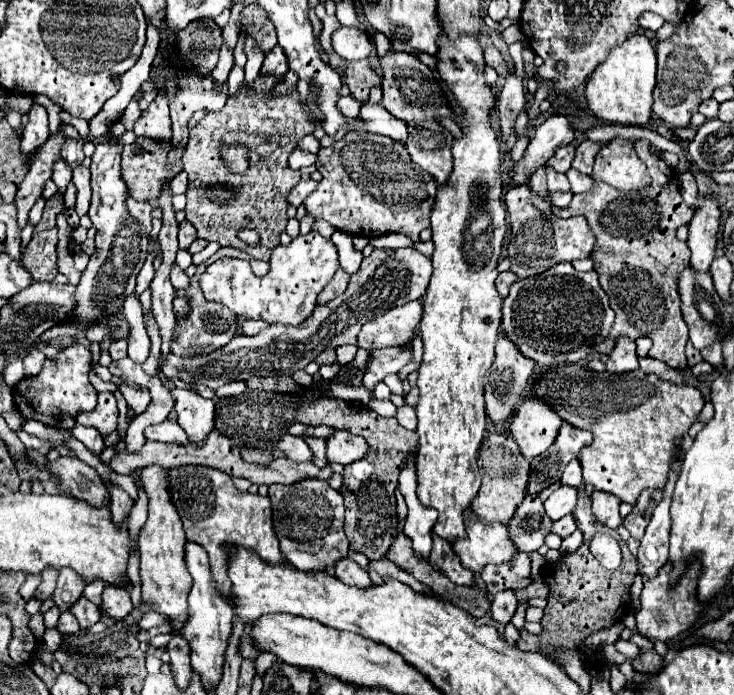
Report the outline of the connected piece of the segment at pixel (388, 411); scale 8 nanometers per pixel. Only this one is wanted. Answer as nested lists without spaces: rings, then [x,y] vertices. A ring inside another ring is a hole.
[[[372,398],[368,407],[383,417],[393,417],[397,411],[397,407],[389,400],[378,400]]]

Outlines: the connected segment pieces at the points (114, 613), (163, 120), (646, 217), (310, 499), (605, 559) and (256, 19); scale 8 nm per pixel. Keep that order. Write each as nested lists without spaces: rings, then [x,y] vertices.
[[[105,586],[99,610],[103,610],[107,616],[111,616],[115,620],[123,620],[133,610],[129,592],[125,592],[125,588],[109,588],[109,586]]]
[[[157,96],[147,110],[141,112],[139,120],[133,126],[137,136],[149,136],[157,140],[171,138],[171,120],[169,120],[169,104],[165,96]]]
[[[647,140],[633,142],[635,152],[641,160],[647,160],[649,174],[653,182],[643,192],[617,192],[617,188],[605,182],[595,182],[589,192],[575,194],[569,208],[551,208],[559,218],[585,216],[587,224],[595,236],[595,248],[591,252],[593,270],[599,274],[599,284],[609,296],[609,306],[615,312],[615,322],[609,336],[603,338],[595,350],[609,354],[613,350],[613,340],[617,336],[639,338],[647,336],[653,340],[649,356],[665,362],[671,368],[685,368],[685,342],[687,328],[681,320],[677,276],[689,264],[689,248],[685,242],[677,240],[675,230],[689,224],[693,210],[679,194],[679,176],[669,168],[657,154],[649,152]]]
[[[307,478],[293,484],[271,484],[269,498],[273,504],[273,528],[281,542],[281,552],[297,570],[327,570],[347,556],[349,540],[345,540],[343,532],[345,506],[341,494],[325,480]]]
[[[597,532],[597,534],[591,538],[589,550],[591,550],[591,554],[593,554],[607,570],[617,570],[617,568],[619,568],[619,564],[621,564],[621,548],[619,548],[619,542],[617,542],[613,536]]]
[[[249,6],[241,14],[241,30],[247,32],[247,36],[255,38],[255,42],[265,50],[273,50],[277,44],[277,34],[273,28],[273,22],[267,20],[267,12],[261,6]]]

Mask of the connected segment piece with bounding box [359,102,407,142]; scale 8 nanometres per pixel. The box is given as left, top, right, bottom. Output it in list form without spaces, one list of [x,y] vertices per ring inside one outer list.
[[[371,102],[361,104],[359,120],[363,120],[367,132],[391,136],[393,140],[401,140],[401,142],[407,140],[407,124],[391,116],[381,104],[371,104]]]

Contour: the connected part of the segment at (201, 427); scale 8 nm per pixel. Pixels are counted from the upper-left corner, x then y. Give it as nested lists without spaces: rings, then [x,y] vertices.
[[[159,376],[159,378],[165,380],[165,384],[169,384],[173,388],[173,398],[177,400],[175,402],[175,410],[179,414],[177,422],[187,432],[189,440],[193,440],[193,442],[205,440],[205,436],[209,436],[209,432],[213,430],[215,402],[201,398],[193,390],[175,388],[171,384],[171,380],[165,378],[165,376]]]

